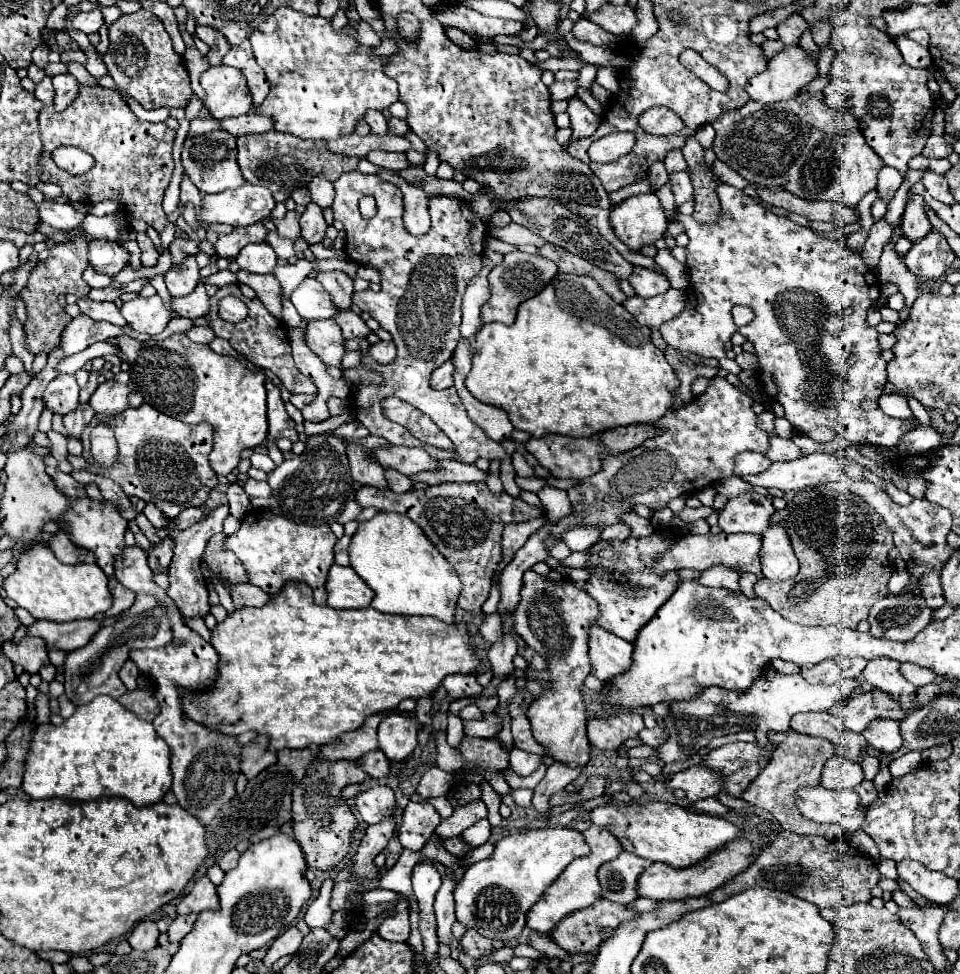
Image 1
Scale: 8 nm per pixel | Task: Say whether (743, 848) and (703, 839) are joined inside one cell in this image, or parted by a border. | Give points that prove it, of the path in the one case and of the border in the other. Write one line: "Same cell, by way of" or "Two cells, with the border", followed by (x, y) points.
Two cells, with the border (653, 862), (667, 863), (675, 868), (693, 867), (706, 860), (717, 850), (723, 849), (732, 841), (745, 837), (745, 829), (743, 827)

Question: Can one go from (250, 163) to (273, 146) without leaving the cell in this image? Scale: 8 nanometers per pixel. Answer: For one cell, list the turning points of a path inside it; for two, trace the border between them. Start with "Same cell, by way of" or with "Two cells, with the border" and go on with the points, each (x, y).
Same cell, by way of (264, 158)

